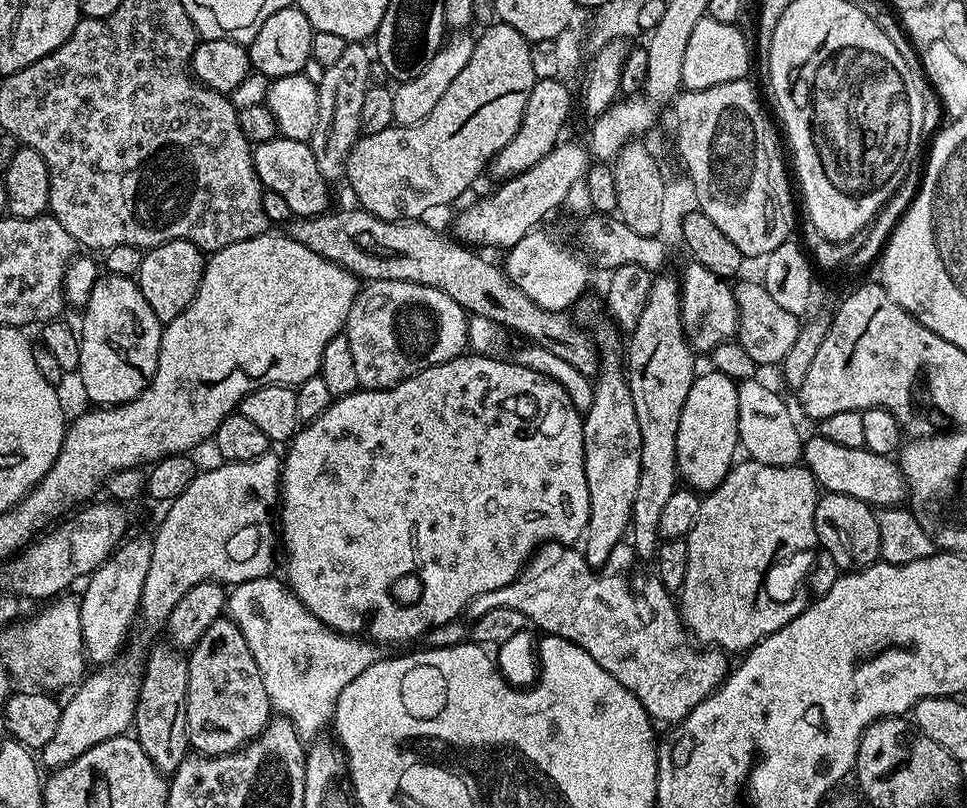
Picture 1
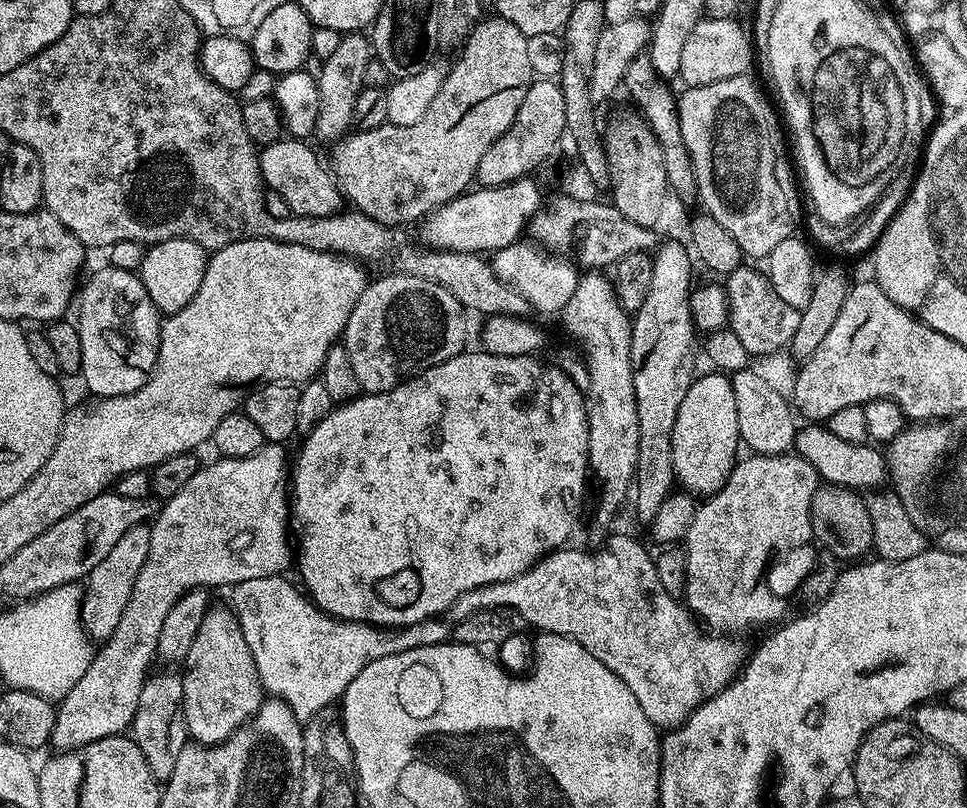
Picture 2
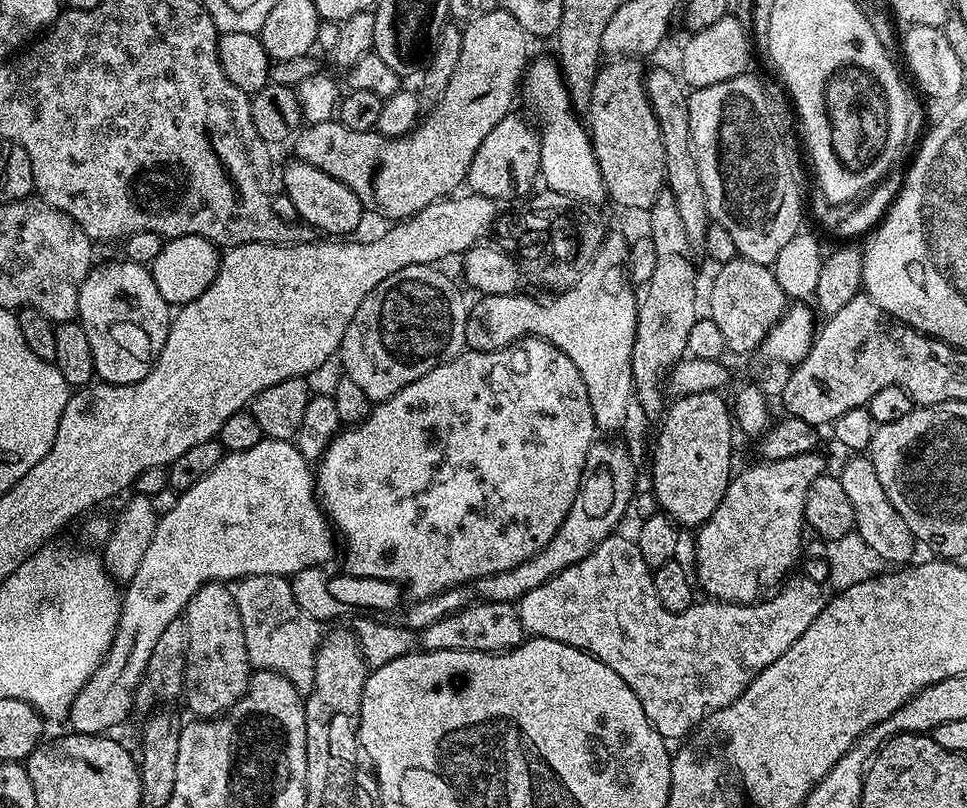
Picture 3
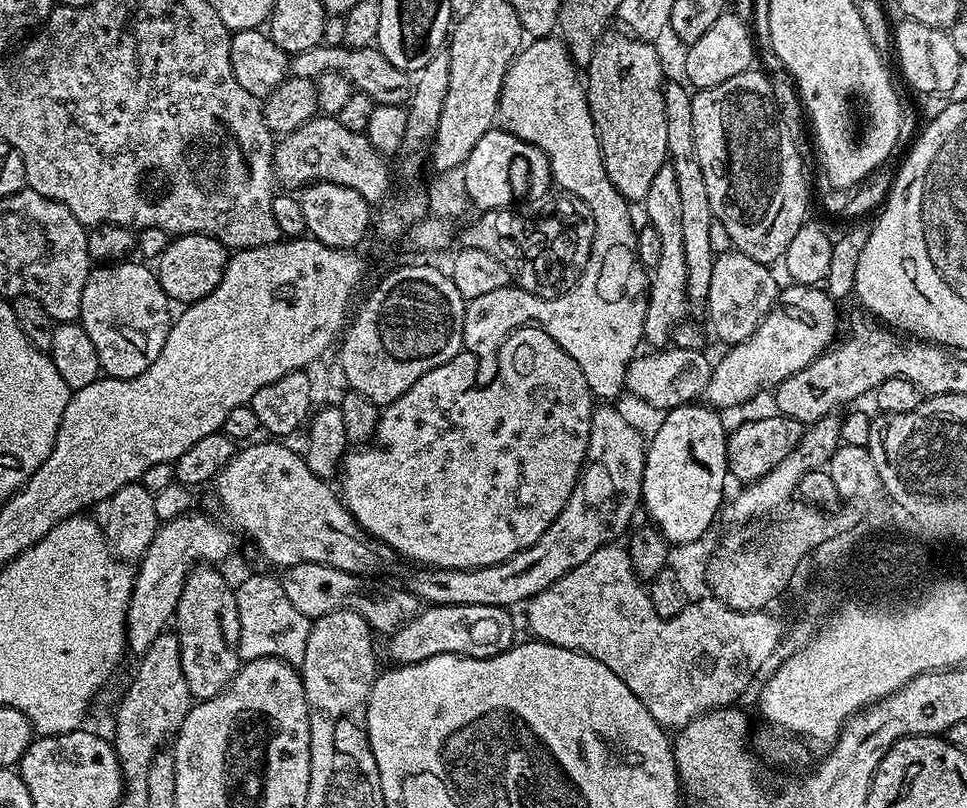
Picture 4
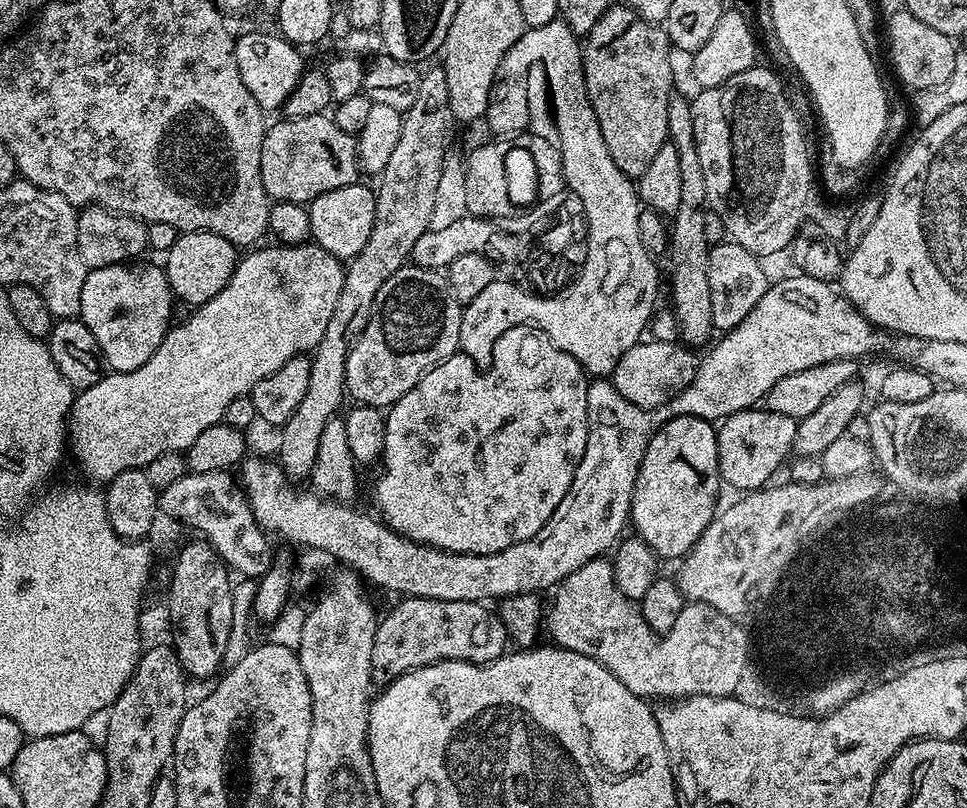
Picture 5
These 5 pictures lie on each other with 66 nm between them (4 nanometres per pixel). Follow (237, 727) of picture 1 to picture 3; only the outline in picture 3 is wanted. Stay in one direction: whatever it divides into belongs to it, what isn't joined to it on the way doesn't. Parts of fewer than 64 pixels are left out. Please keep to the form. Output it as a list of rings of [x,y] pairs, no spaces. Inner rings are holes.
[[[224,582],[203,584],[194,594],[194,598],[190,598],[190,602],[185,606],[182,619],[186,626],[186,666],[184,667],[182,700],[188,703],[193,717],[223,716],[244,697],[254,671],[252,663],[248,661],[246,638],[242,630],[242,618],[238,614],[235,591]]]

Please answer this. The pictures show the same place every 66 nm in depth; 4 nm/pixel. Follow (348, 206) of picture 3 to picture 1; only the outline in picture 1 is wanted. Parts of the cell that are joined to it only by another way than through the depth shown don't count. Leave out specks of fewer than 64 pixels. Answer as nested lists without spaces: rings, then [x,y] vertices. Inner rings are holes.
[[[282,135],[270,142],[262,142],[252,149],[252,161],[256,177],[260,179],[267,191],[278,194],[290,205],[293,217],[311,218],[323,216],[329,211],[328,188],[330,182],[322,178],[318,162],[312,153],[311,143],[303,140],[291,140]]]

